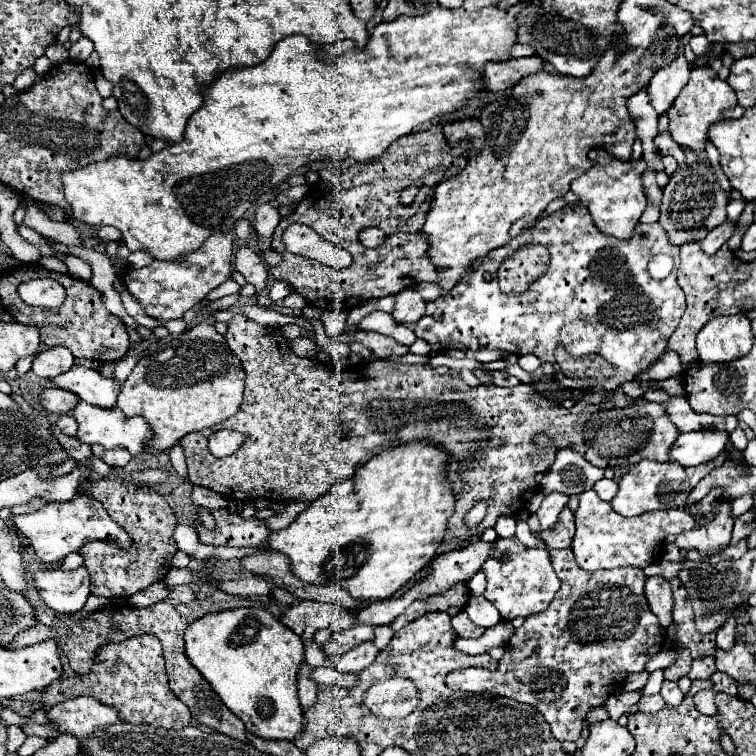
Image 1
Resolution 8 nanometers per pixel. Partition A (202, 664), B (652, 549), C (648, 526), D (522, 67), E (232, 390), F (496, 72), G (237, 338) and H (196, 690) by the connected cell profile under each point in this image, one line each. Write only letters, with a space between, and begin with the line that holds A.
A
B C
D F
E
G
H

